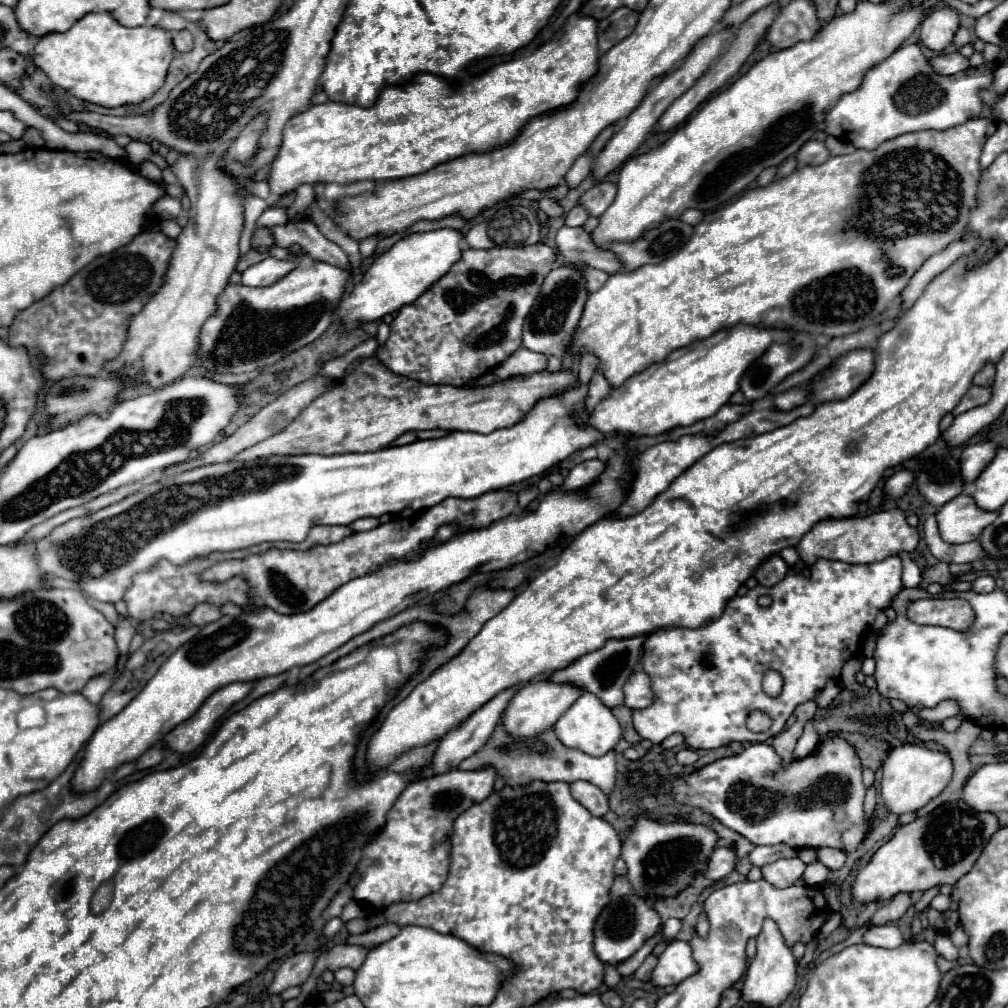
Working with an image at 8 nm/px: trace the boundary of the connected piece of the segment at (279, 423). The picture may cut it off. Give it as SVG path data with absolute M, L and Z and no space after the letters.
M311 378L311 380L305 380L293 388L289 388L287 392L283 392L281 396L277 396L271 404L267 404L263 410L259 410L247 424L243 424L235 434L223 438L221 442L213 444L205 454L201 454L197 460L187 460L185 464L179 464L179 466L173 466L173 468L167 468L165 474L175 474L175 472L181 472L181 470L189 470L193 466L203 466L203 464L215 464L215 462L227 462L227 460L233 460L235 454L243 452L245 448L281 432L281 428L285 428L285 424L289 424L289 420L293 420L297 416L297 412L301 412L301 408L305 408L305 404L309 404L309 400L313 400L313 396L317 396L317 392L325 392L325 384L329 380L327 378Z

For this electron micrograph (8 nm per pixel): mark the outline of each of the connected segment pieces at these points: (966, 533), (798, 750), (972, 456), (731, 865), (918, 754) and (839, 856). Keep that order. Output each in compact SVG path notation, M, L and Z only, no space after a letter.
M969 494L957 496L949 504L941 506L935 514L939 524L939 534L949 544L965 544L977 540L985 526L989 526L997 512L981 512Z
M807 722L805 730L803 730L803 734L801 734L801 738L799 738L797 746L795 746L795 758L797 758L797 760L807 758L809 754L813 754L813 752L815 752L815 748L817 748L817 746L819 746L819 736L815 734L815 730L813 730L811 722Z
M991 440L965 446L965 450L961 454L961 472L965 472L967 484L977 480L977 476L991 464L993 456L997 454L997 448L999 448L999 444L995 444Z
M717 848L709 858L709 868L705 870L705 876L711 880L723 880L727 874L735 870L737 862L739 858L733 848Z
M901 744L893 748L883 764L881 796L885 808L895 816L901 816L905 812L917 812L929 800L933 800L943 792L943 788L951 780L951 772L953 772L951 758L943 752L933 752L925 746L915 746L915 744Z
M817 848L817 858L829 868L829 870L839 870L843 868L847 854L837 850L837 848Z

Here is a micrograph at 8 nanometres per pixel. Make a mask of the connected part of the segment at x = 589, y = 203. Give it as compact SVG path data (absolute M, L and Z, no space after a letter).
M597 182L579 198L579 206L583 206L591 216L601 216L613 204L615 196L617 196L615 184Z

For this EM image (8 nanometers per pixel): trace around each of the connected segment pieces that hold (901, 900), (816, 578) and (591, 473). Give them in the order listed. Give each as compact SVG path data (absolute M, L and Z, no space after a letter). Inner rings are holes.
M897 894L891 902L885 902L875 914L873 918L869 920L869 926L883 926L887 922L893 922L893 920L899 920L905 910L909 908L911 904L911 896L909 894Z
M891 556L891 558L885 558L883 562L877 562L877 564L845 564L845 562L839 562L839 560L819 560L813 568L811 568L811 576L805 578L803 574L789 574L785 576L785 580L781 580L781 584L775 584L773 588L765 588L765 586L755 586L753 588L753 594L747 594L747 596L735 596L733 600L727 602L725 606L725 612L721 614L721 618L717 620L711 620L709 624L701 626L701 628L671 628L671 630L661 630L661 632L653 632L647 640L645 640L645 654L643 654L643 670L649 674L651 678L651 690L653 690L653 696L655 696L655 702L643 710L633 710L633 726L637 730L637 734L641 738L647 738L651 740L653 744L659 744L663 742L667 736L679 732L683 734L685 738L685 744L693 750L705 750L705 748L719 748L719 746L725 746L729 742L765 742L767 738L779 734L783 728L785 728L785 722L789 720L789 716L793 714L795 706L797 704L803 704L807 700L813 698L813 694L817 690L823 690L825 688L825 682L827 678L831 676L839 676L839 670L841 670L841 664L849 658L849 656L855 656L855 652L859 650L859 644L861 644L861 636L865 634L865 630L873 624L875 616L879 610L883 610L885 606L891 604L891 598L901 592L903 584L901 584L901 558L899 556ZM763 594L769 594L773 598L773 604L767 606L767 608L761 608L757 604L757 598L763 596ZM769 670L775 670L783 676L783 690L779 696L767 696L761 688L761 682L763 682L763 674L769 672ZM751 710L761 710L765 712L773 724L767 732L761 732L761 734L753 734L749 728L747 728L747 716Z
M597 458L581 462L569 472L569 476L563 482L563 488L565 490L579 490L579 488L591 484L603 472L603 468L605 468L603 460L597 460Z

